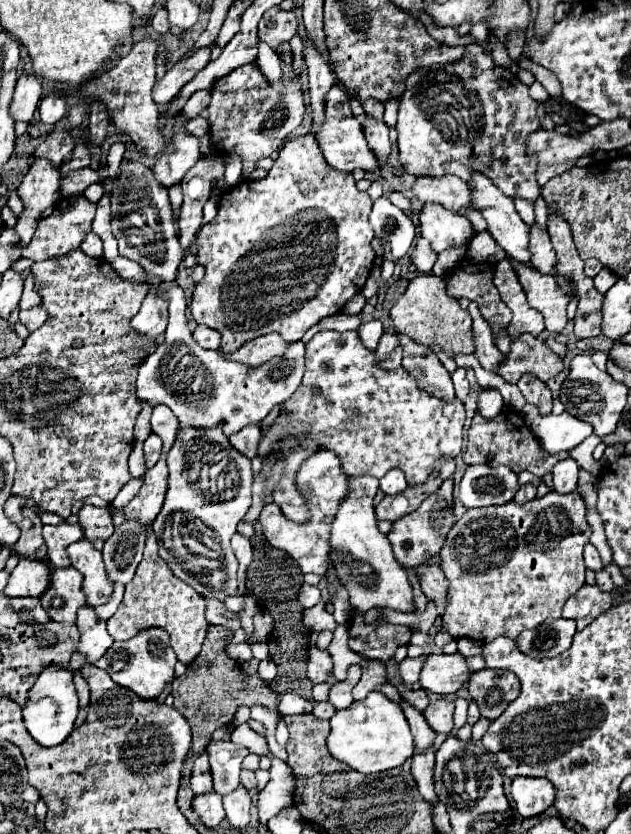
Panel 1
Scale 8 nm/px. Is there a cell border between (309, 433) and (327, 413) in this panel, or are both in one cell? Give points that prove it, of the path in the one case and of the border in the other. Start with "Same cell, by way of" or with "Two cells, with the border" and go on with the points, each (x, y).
Same cell, by way of (320, 425)

